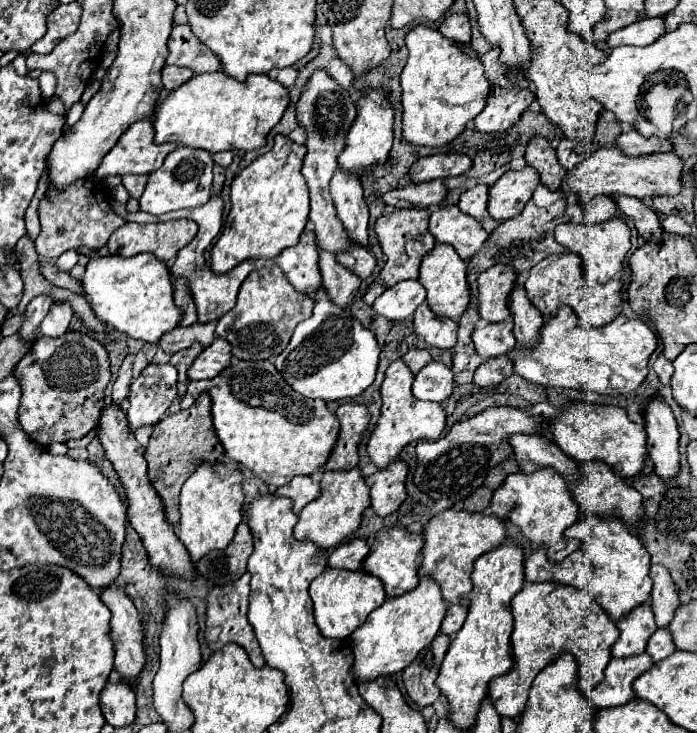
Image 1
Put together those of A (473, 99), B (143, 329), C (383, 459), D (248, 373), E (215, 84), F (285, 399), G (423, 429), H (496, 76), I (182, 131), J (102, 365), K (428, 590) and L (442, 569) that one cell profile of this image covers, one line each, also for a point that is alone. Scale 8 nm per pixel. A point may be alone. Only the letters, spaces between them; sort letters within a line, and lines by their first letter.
A
B
C G
D F
E I
H
J
K
L

